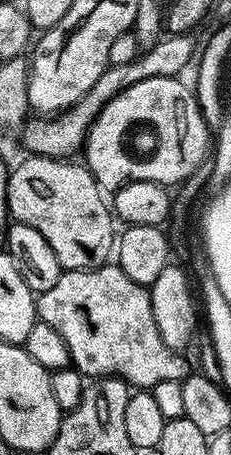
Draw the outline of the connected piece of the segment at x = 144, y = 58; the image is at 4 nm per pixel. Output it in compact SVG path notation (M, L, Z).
M166 35L157 44L153 44L148 50L142 51L131 62L127 62L124 66L110 66L105 69L105 73L99 78L99 82L95 82L95 86L91 86L91 90L87 90L87 94L83 94L83 98L79 102L75 102L66 108L64 112L54 115L52 118L30 118L25 121L23 129L23 141L29 147L28 151L35 156L55 156L58 158L69 158L74 154L80 153L85 143L85 135L89 133L89 128L95 122L95 118L103 110L103 106L107 102L111 102L111 98L115 98L115 94L119 94L127 86L131 86L137 80L143 78L163 78L164 76L182 75L181 71L189 64L189 59L193 56L193 39L192 35L183 36Z

